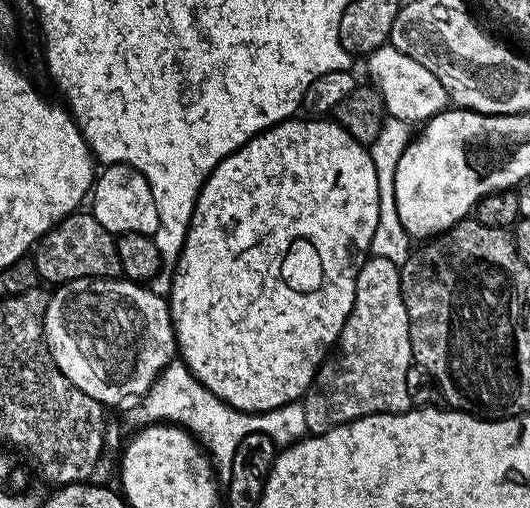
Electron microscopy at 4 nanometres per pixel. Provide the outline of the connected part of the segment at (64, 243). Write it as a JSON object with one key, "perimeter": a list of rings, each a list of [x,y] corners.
{"perimeter":[[[89,211],[70,213],[52,229],[48,229],[33,246],[31,260],[38,278],[49,287],[88,277],[117,279],[122,276],[114,234],[109,233],[107,227],[103,227],[103,223],[99,223],[99,219],[95,219]]]}

